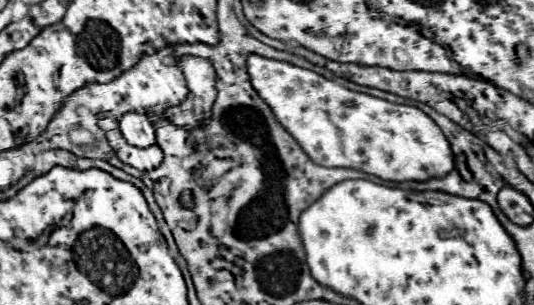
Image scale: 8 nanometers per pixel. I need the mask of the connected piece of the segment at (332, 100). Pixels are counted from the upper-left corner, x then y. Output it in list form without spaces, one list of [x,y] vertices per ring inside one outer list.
[[[257,55],[253,61],[253,75],[251,85],[259,93],[259,97],[271,107],[277,121],[293,135],[293,139],[301,145],[301,149],[309,155],[311,161],[323,167],[351,167],[371,175],[377,175],[385,181],[427,181],[433,177],[443,177],[445,173],[453,171],[453,151],[439,129],[439,125],[423,113],[419,107],[413,105],[399,105],[389,103],[385,99],[351,91],[337,81],[329,81],[323,75],[295,67],[285,61],[275,61]]]

